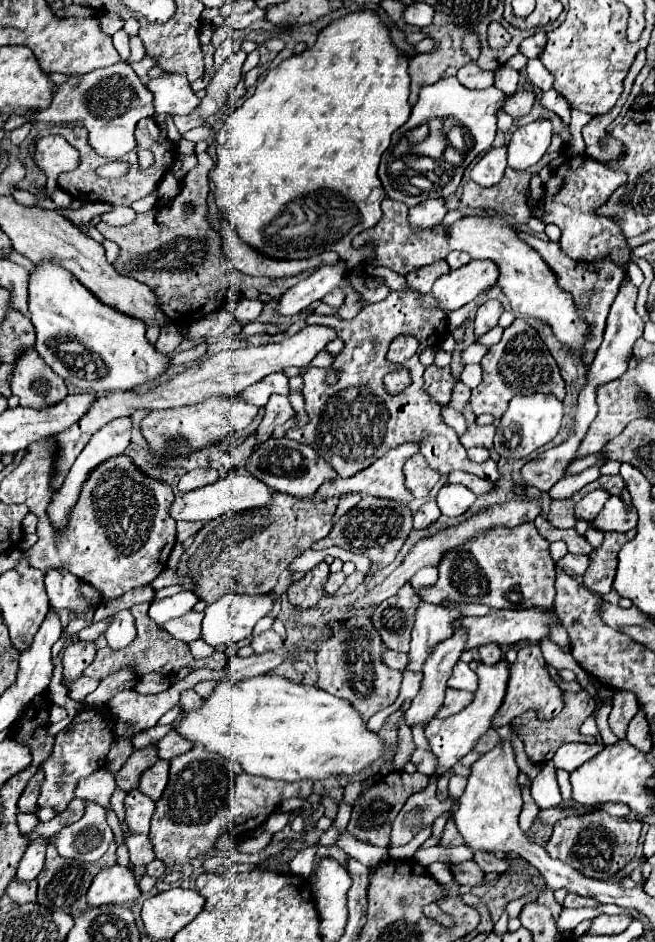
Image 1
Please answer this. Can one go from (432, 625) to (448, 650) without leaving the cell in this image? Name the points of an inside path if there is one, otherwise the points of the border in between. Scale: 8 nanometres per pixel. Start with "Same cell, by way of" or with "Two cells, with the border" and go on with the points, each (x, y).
Two cells, with the border (422, 673), (423, 665), (434, 651), (434, 648), (439, 643), (445, 641), (445, 639), (453, 636), (454, 624)

